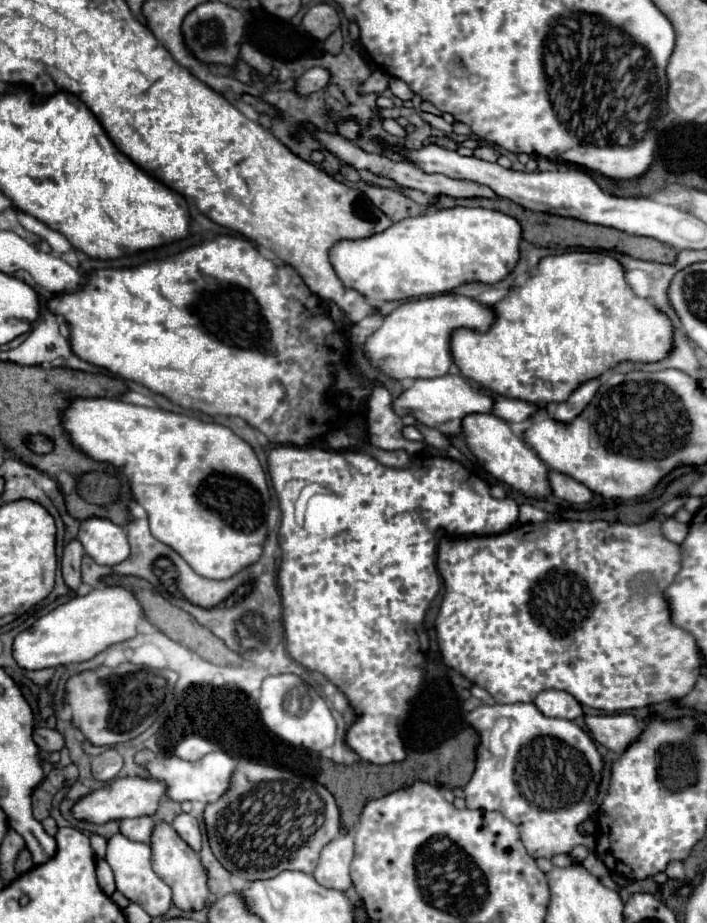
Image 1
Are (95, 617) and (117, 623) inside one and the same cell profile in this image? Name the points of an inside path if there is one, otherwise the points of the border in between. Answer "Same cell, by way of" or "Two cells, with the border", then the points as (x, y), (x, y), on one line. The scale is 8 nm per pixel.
Same cell, by way of (105, 615)

